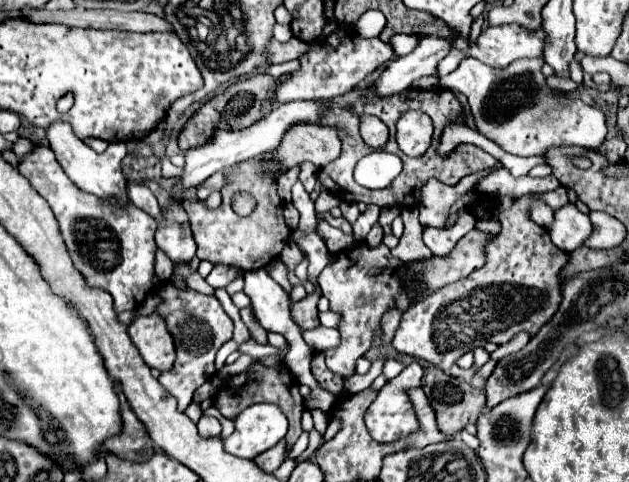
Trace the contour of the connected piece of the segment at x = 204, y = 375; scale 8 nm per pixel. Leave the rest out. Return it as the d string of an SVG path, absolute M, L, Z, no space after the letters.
M162 281L156 287L156 295L160 297L160 305L156 307L154 313L166 321L166 327L170 329L170 335L174 337L176 345L176 361L172 369L164 371L158 377L158 381L178 399L178 409L184 411L192 403L194 391L216 373L214 369L216 351L228 339L232 339L234 325L214 295L202 295L192 289L180 289L174 287L170 281Z

